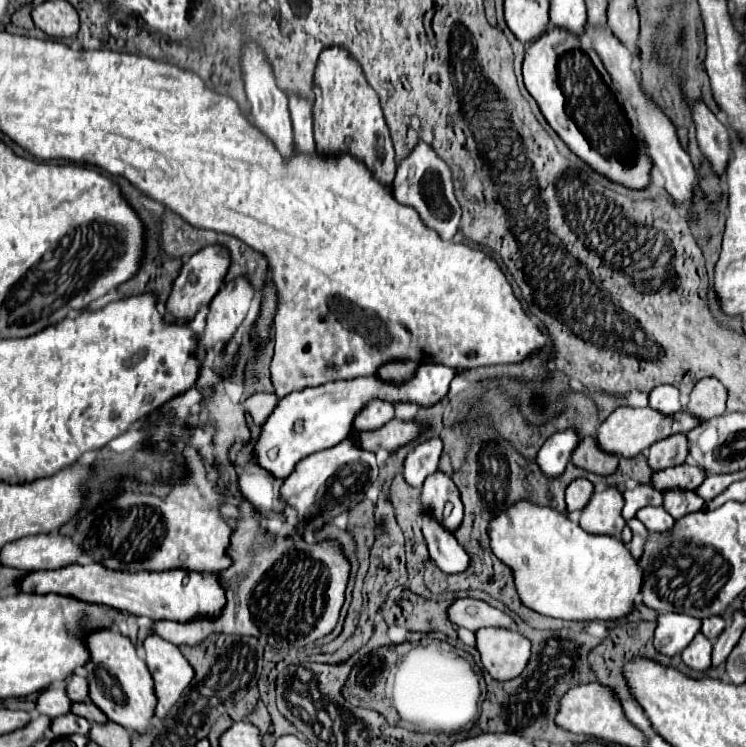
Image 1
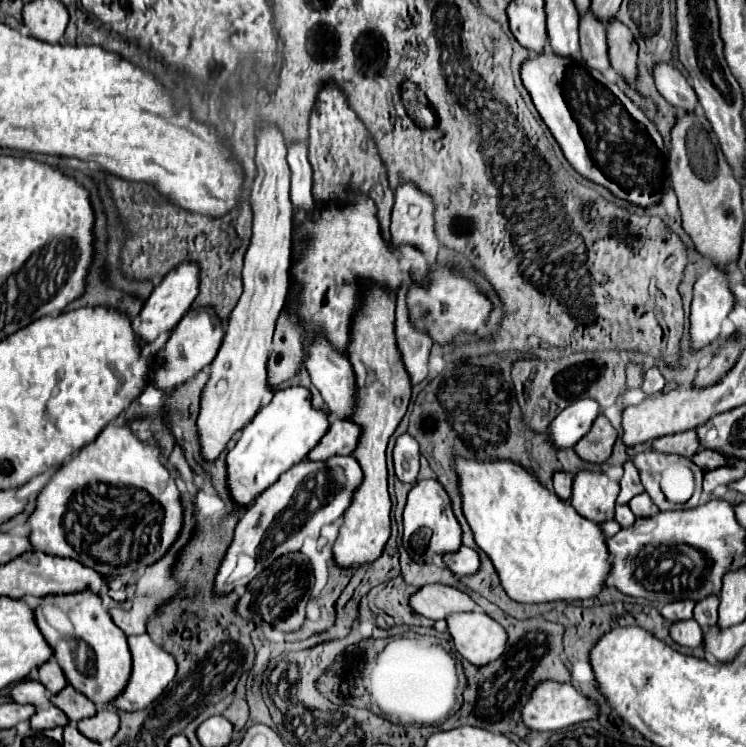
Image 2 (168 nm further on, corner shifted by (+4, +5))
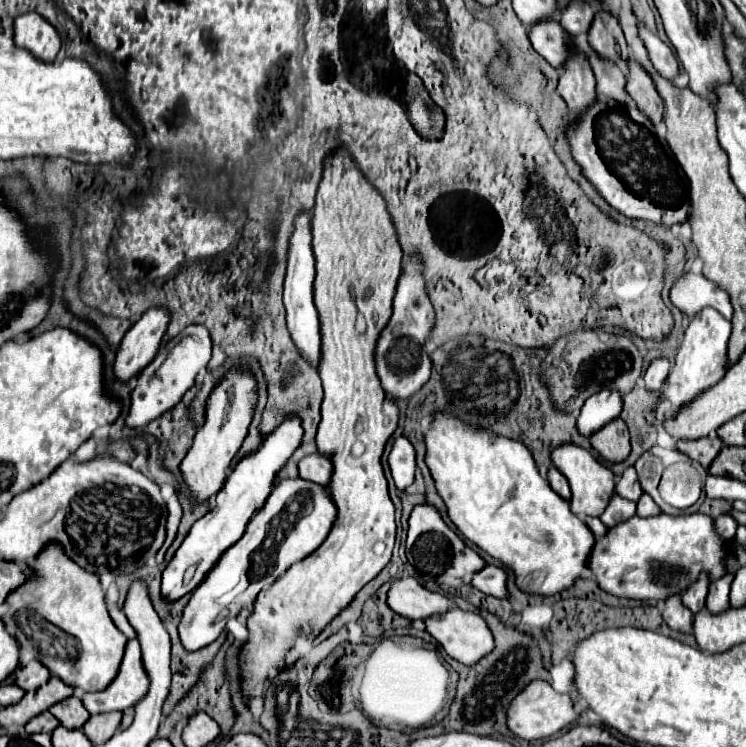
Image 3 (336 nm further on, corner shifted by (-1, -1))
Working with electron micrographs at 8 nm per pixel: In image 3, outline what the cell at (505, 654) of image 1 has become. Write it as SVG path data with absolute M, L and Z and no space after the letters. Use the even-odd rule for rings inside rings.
M451 608L445 614L435 614L431 618L425 618L425 632L431 634L441 646L443 650L455 658L461 664L475 664L479 662L485 654L489 654L493 650L493 636L491 630L487 628L485 620L477 614L477 612L467 612L461 608Z

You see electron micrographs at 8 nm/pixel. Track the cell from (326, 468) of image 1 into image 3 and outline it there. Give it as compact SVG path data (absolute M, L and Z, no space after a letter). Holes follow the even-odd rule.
M303 478L281 480L279 486L271 490L261 512L247 524L243 538L221 556L215 570L191 594L177 628L181 646L185 650L201 650L217 640L225 630L227 620L239 614L229 612L231 606L253 602L257 594L265 586L271 586L271 582L275 582L289 566L317 550L327 538L335 522L335 514L337 508L327 494L327 488Z

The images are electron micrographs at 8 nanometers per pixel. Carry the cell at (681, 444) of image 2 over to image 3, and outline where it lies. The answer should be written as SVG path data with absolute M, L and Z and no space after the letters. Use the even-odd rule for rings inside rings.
M709 434L705 438L697 438L697 440L679 440L677 442L677 450L687 454L691 460L699 462L705 470L711 466L711 462L715 460L715 456L721 452L723 442L721 438L717 438L717 434Z

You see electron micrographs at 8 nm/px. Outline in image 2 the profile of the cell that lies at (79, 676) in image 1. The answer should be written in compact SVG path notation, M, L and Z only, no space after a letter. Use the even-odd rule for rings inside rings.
M50 660L38 668L40 682L50 690L50 694L58 694L62 688L66 688L66 676L56 660Z

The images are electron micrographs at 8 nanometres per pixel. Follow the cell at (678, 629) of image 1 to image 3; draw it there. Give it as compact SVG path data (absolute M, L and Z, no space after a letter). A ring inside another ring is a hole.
M699 574L699 582L695 582L695 586L689 586L681 598L683 598L683 604L695 614L699 610L703 610L705 606L705 596L707 596L707 588L709 588L709 582L707 582L707 574Z

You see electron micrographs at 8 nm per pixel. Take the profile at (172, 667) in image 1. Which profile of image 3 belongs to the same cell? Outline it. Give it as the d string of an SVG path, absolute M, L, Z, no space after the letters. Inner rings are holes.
M129 640L125 646L123 662L119 666L119 674L107 690L81 694L81 702L89 714L125 710L139 702L149 688L149 678L141 662L141 650L137 640Z

